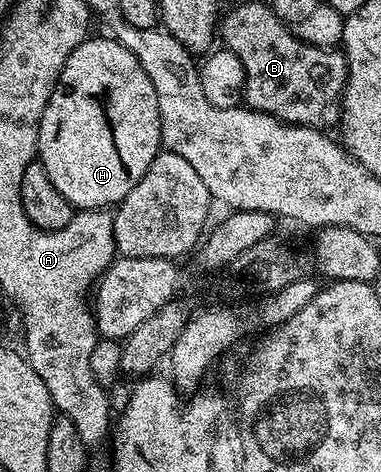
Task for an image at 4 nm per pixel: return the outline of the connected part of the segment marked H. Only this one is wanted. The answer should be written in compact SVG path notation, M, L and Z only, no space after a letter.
M87 37L79 47L72 49L72 53L60 73L58 83L52 89L52 97L44 109L44 117L40 117L40 133L38 134L37 158L41 162L42 168L48 173L48 181L52 181L56 193L60 193L60 197L64 197L75 209L110 209L121 203L122 199L128 197L130 190L140 181L140 177L144 177L144 173L148 173L148 165L152 165L152 161L162 147L160 105L156 101L156 89L152 85L152 81L148 81L148 73L144 73L144 65L140 65L140 61L136 61L136 57L132 53L128 53L128 49L124 49L124 45L120 45L116 40L109 37L94 38Z

